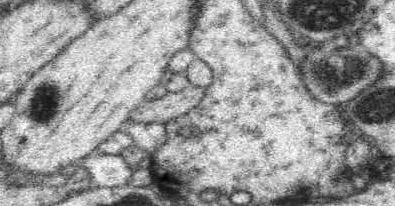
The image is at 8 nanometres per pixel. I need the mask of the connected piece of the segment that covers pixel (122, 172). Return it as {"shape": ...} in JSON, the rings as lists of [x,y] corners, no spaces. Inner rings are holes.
{"shape":[[[94,153],[78,163],[92,176],[96,187],[120,187],[132,177],[132,168],[120,155]]]}

